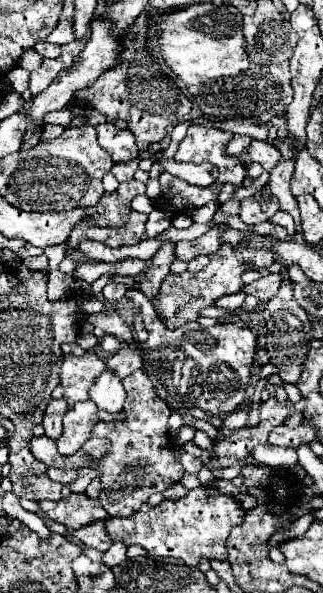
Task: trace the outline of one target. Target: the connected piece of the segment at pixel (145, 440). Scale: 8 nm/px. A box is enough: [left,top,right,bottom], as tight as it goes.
[29,370,185,518]

